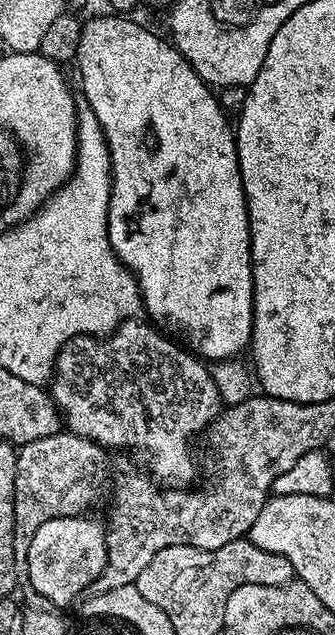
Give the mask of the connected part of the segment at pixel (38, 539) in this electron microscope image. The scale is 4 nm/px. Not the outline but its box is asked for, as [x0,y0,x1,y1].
[24,513,106,609]

